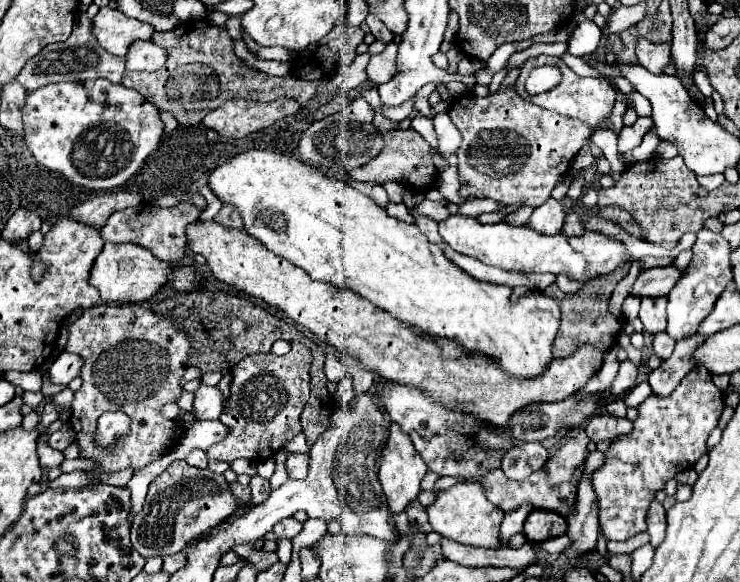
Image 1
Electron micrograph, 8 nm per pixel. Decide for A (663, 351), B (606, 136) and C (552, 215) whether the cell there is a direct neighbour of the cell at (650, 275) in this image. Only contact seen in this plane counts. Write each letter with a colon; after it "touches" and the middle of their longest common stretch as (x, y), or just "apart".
A: apart
B: apart
C: apart

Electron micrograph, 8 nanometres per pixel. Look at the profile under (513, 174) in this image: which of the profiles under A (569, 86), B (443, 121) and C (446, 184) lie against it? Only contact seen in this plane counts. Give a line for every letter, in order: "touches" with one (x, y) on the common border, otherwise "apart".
A: touches (551, 110)
B: touches (457, 129)
C: touches (459, 183)

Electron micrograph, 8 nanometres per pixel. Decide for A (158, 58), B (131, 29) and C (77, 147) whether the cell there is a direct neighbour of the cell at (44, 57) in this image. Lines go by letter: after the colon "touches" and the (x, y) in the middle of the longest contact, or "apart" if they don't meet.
A: touches (125, 64)
B: touches (100, 44)
C: touches (76, 81)

